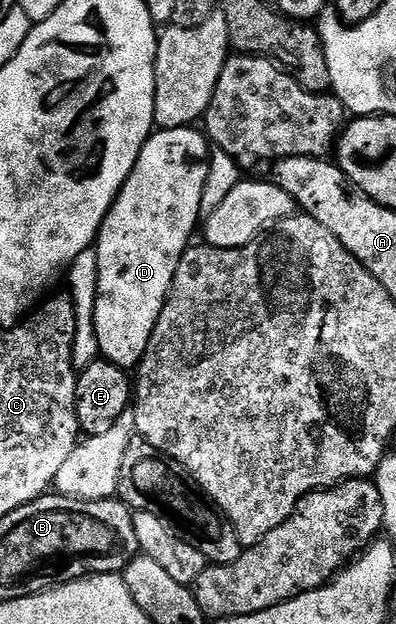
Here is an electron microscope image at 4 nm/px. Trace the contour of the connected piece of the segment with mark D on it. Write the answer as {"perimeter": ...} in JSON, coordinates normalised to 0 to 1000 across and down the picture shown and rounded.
{"perimeter":[[[490,200],[434,208],[394,207],[356,237],[356,250],[346,250],[336,276],[326,276],[290,325],[265,346],[235,399],[245,404],[250,450],[240,470],[240,537],[250,566],[273,580],[313,590],[348,588],[366,571],[366,558],[376,558],[376,538],[386,538],[386,526],[407,506],[447,423],[457,423],[457,410],[485,393],[482,373],[492,361],[508,356],[535,239],[520,213]]]}

